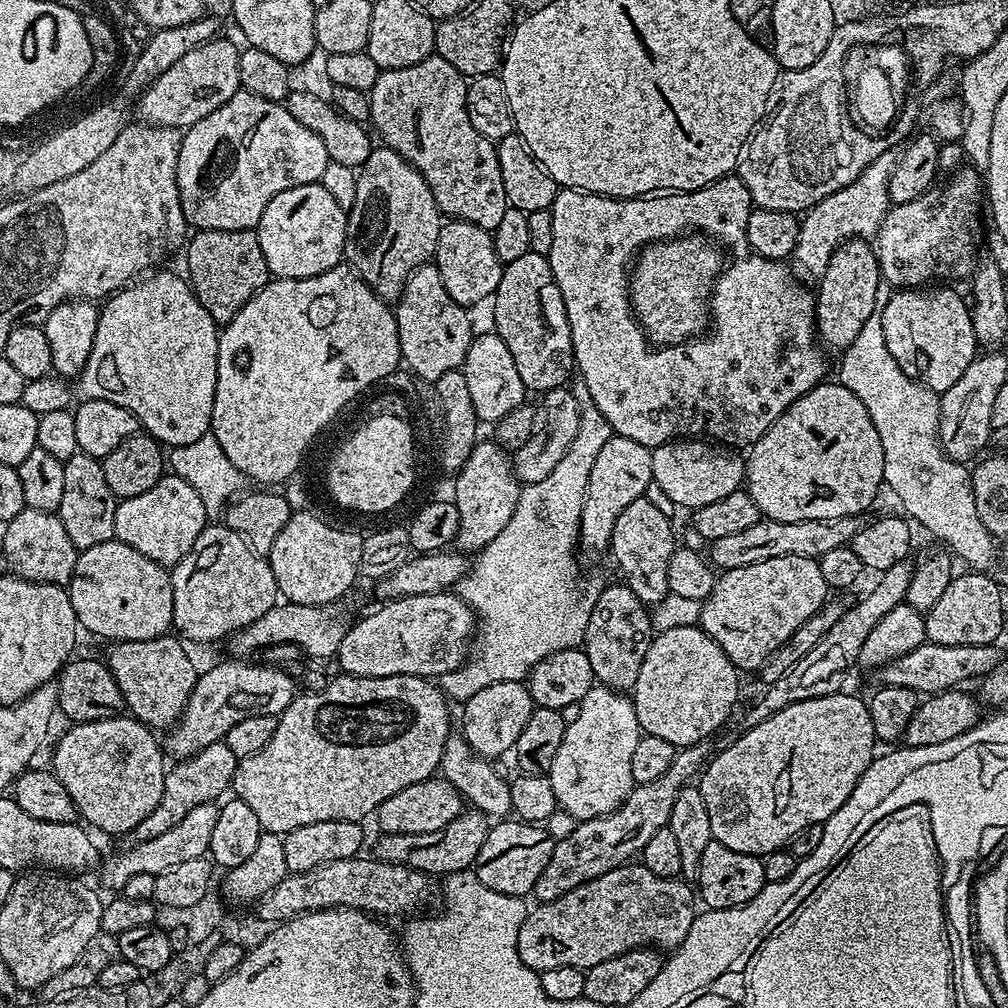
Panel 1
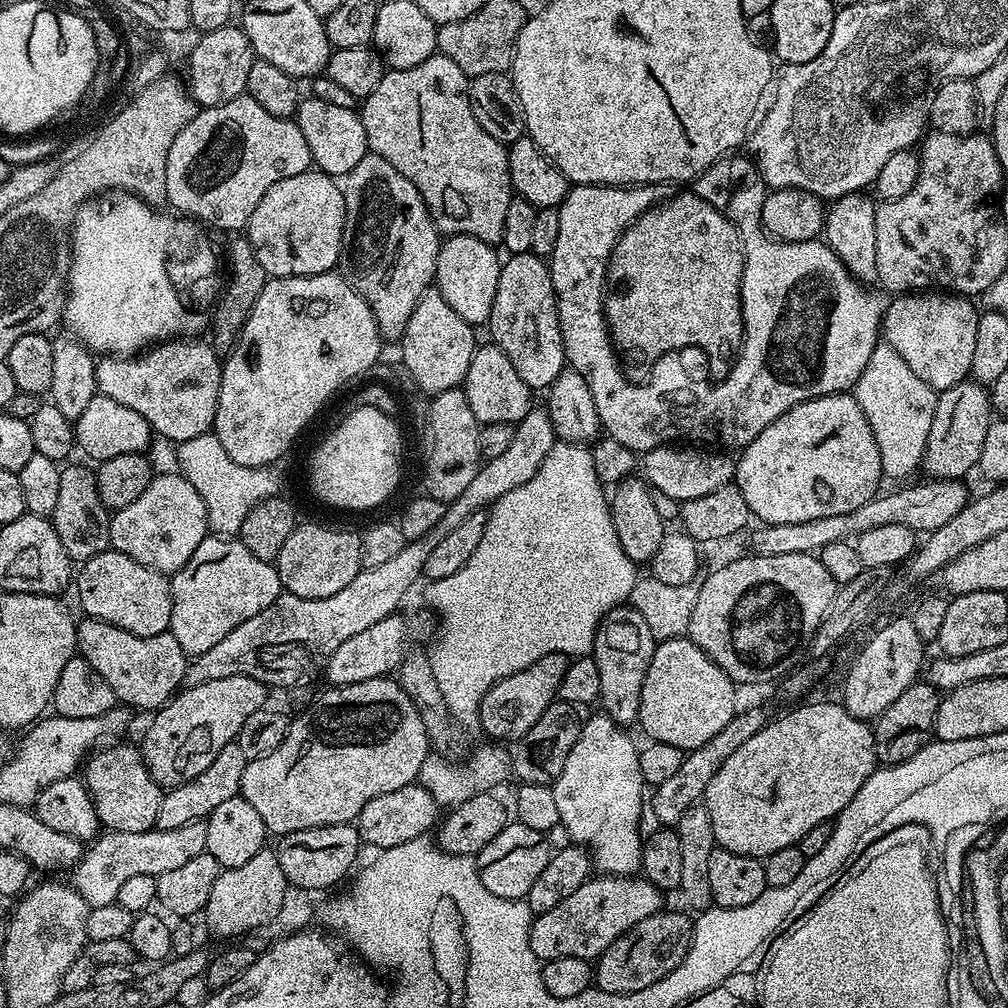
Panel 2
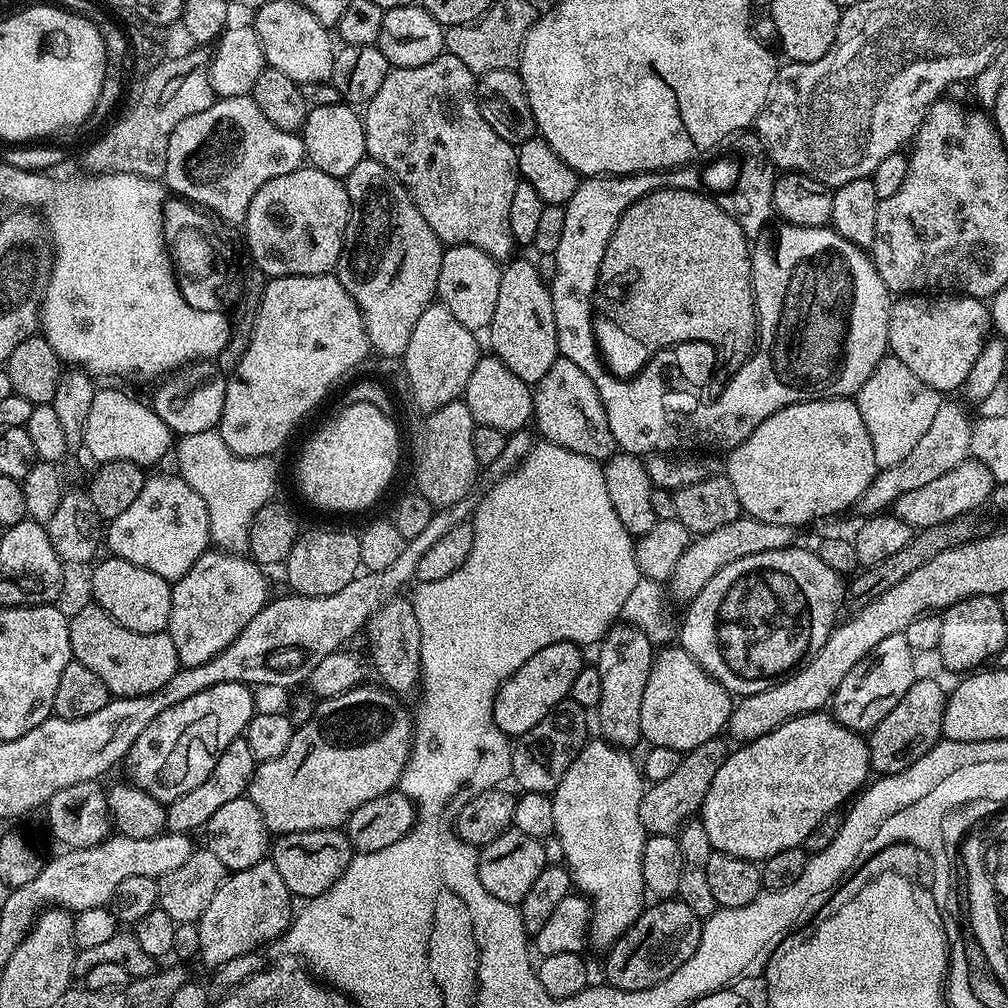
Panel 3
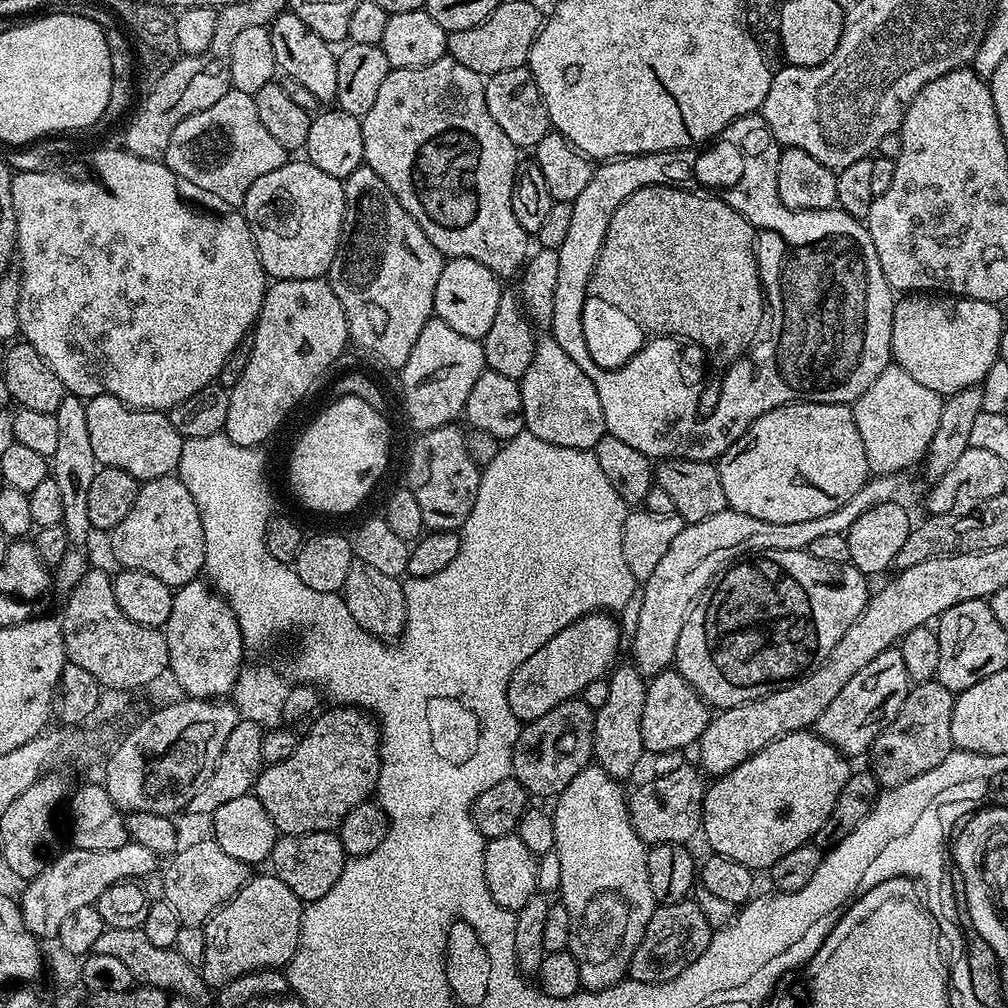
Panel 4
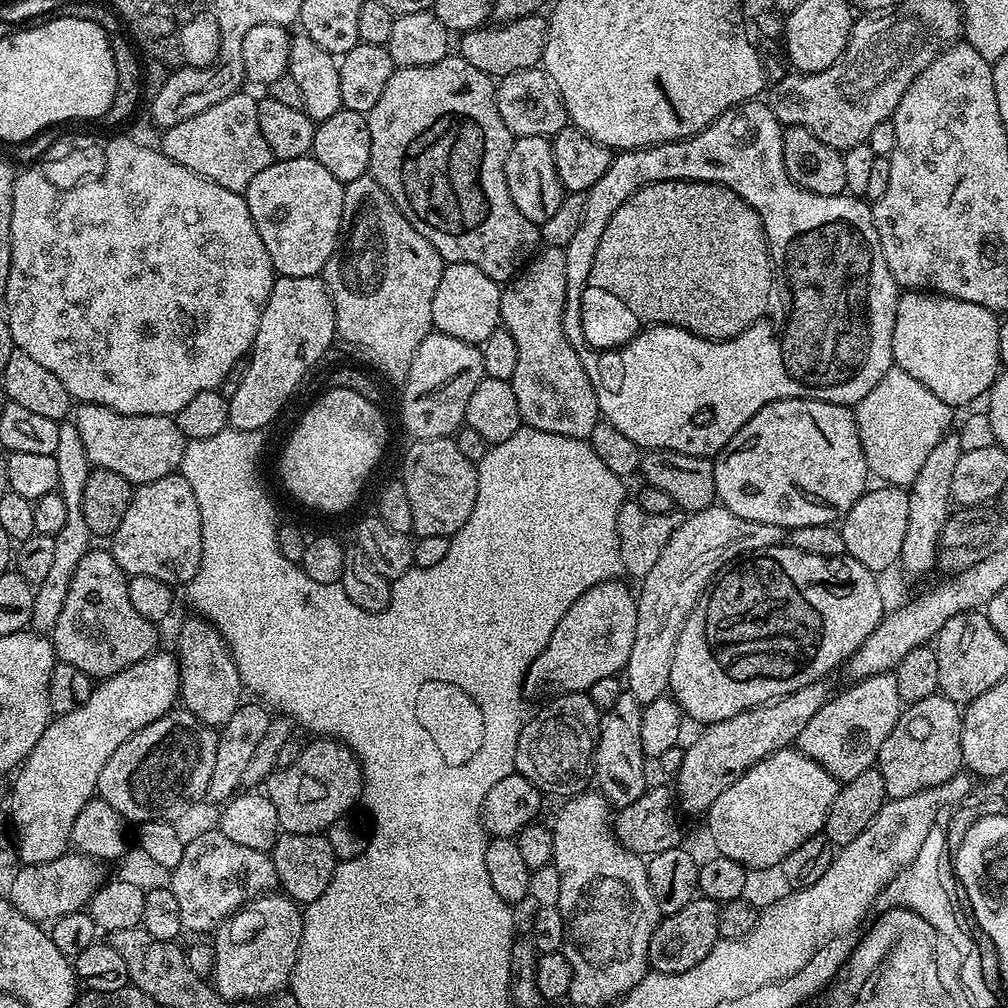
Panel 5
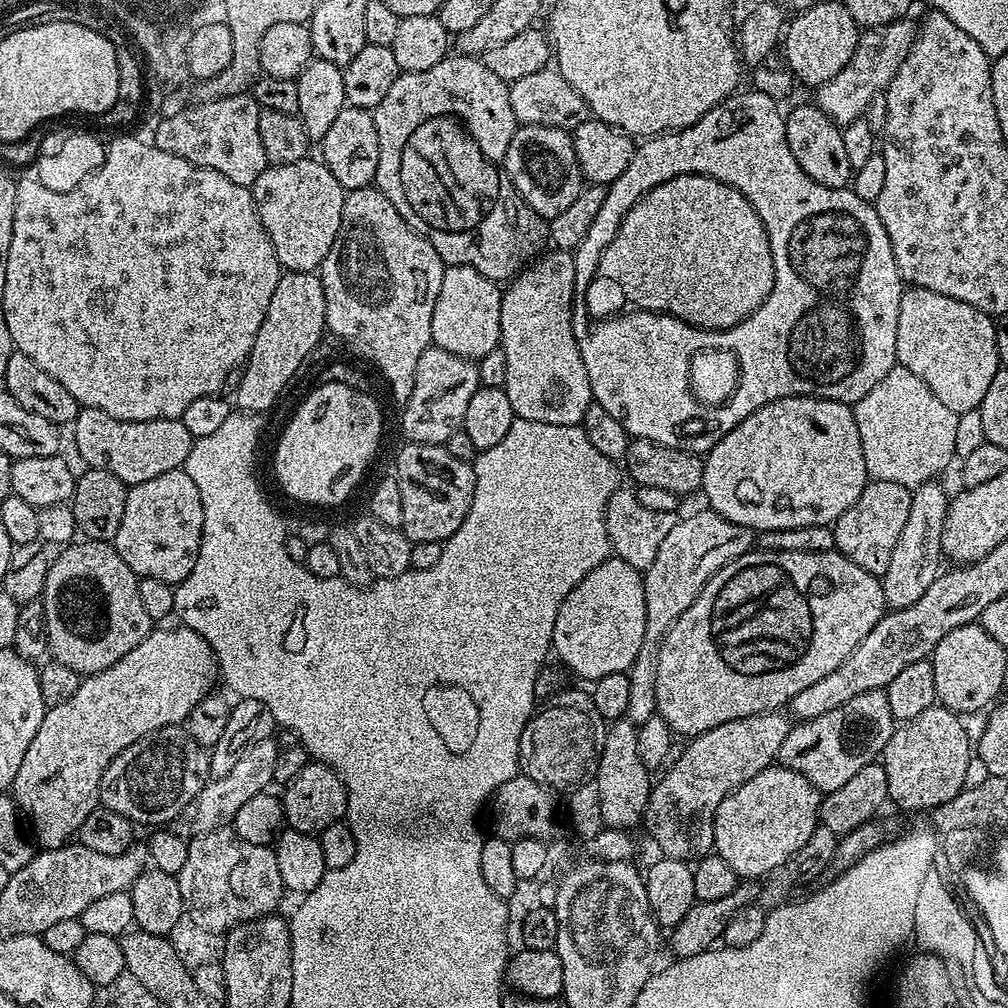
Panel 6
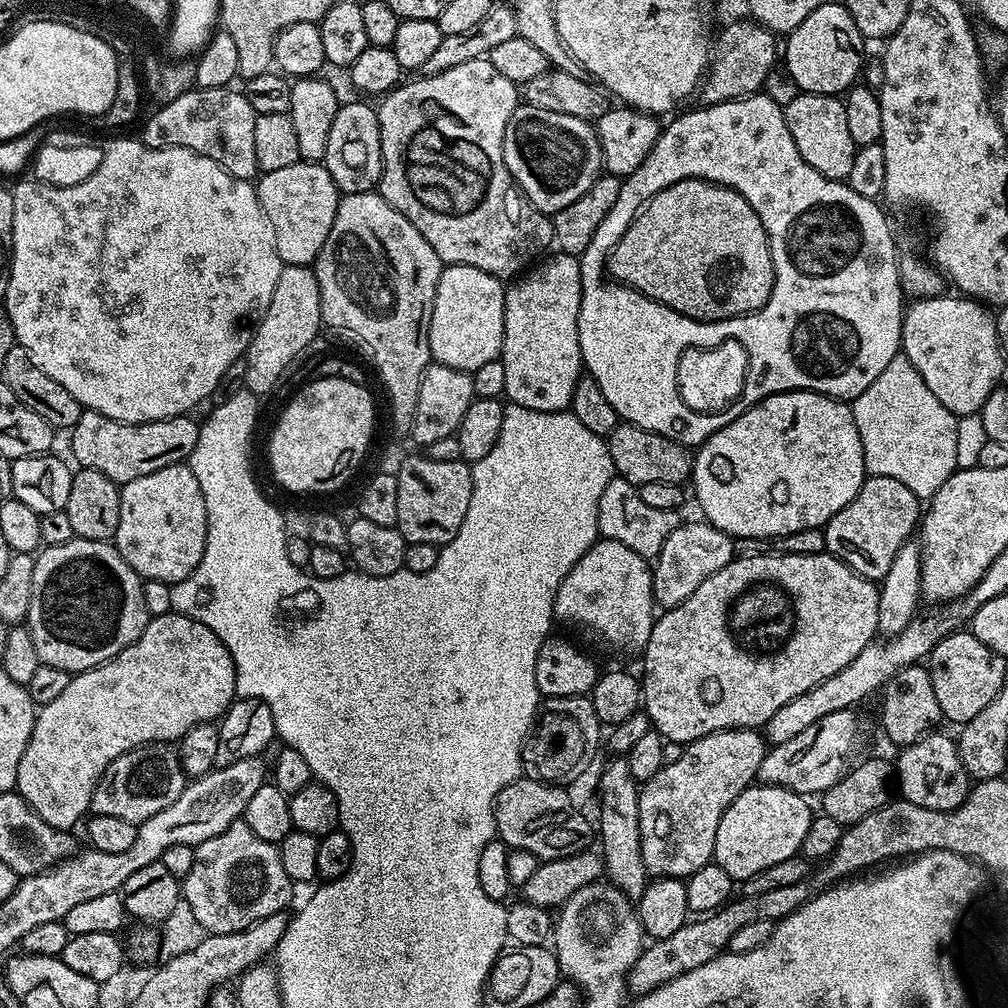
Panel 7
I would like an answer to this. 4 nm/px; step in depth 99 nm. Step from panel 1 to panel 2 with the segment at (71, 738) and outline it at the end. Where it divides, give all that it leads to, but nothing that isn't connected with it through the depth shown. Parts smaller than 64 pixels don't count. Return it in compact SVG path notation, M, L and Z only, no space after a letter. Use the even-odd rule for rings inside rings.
M112 742L93 751L82 765L82 779L92 795L101 825L110 832L142 834L156 827L164 792L144 764L144 753L132 744Z

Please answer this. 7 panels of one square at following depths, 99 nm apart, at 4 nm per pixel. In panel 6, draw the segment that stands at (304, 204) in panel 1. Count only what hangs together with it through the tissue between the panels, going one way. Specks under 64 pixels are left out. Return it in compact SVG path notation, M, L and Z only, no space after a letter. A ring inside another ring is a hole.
M312 159L273 164L258 174L251 186L264 232L274 246L274 254L278 254L281 269L290 272L316 272L330 254L342 222L346 189L323 162Z

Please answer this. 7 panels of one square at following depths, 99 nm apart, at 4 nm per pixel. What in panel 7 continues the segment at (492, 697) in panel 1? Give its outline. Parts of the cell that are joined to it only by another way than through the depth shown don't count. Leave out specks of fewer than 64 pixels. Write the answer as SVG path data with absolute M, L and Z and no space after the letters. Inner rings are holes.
M603 538L578 558L578 562L562 578L552 607L557 621L565 620L612 648L639 653L650 638L654 623L652 568L645 557L634 554L630 546Z

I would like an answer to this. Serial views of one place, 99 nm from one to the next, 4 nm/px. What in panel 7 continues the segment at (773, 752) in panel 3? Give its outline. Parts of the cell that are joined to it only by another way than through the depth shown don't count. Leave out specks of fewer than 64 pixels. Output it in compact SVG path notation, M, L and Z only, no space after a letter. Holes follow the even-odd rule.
M753 783L752 787L742 790L734 802L722 814L718 822L718 834L714 838L714 850L712 860L726 874L730 874L733 882L743 882L754 878L778 862L783 862L786 858L797 855L802 846L802 838L806 838L806 830L810 830L810 822L814 815L814 808L808 805L809 801L801 796L799 792L783 788L777 784Z

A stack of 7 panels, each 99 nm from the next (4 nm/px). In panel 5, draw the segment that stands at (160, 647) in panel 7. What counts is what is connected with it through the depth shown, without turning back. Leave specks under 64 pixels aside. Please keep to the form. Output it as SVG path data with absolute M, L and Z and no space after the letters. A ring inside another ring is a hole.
M157 650L142 662L101 679L78 710L56 716L46 726L38 746L30 750L15 773L10 828L21 865L54 862L69 851L74 818L97 795L98 774L110 754L138 730L177 707L180 695L180 662L171 651Z

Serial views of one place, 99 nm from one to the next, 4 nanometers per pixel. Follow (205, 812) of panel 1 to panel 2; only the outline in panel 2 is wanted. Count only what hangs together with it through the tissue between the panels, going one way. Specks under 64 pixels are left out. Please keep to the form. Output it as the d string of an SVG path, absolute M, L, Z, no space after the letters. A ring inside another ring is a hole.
M195 820L178 830L162 830L155 827L151 832L126 834L125 832L105 831L97 835L83 849L83 856L70 869L70 883L78 894L88 903L89 909L115 904L118 889L130 878L138 874L161 876L166 870L174 870L190 858L198 858L206 850L206 823Z

